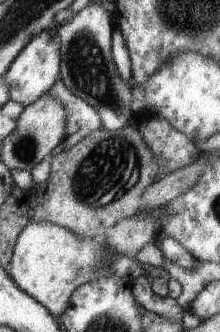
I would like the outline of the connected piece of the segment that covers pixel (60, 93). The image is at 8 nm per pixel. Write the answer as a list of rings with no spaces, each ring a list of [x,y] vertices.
[[[60,78],[47,93],[44,93],[44,97],[46,95],[52,95],[54,99],[58,99],[66,111],[66,137],[60,141],[60,144],[64,145],[64,151],[77,145],[92,131],[103,128],[98,111],[71,93]]]

